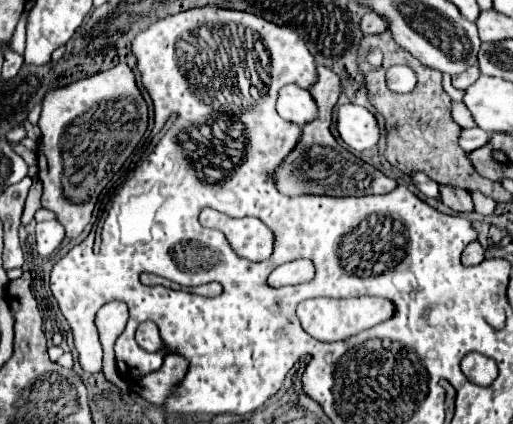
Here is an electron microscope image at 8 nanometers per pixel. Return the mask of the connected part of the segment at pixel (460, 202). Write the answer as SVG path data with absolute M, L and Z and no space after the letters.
M440 186L440 200L442 200L448 208L452 208L454 212L472 212L472 210L474 210L470 192L460 190L460 188Z

